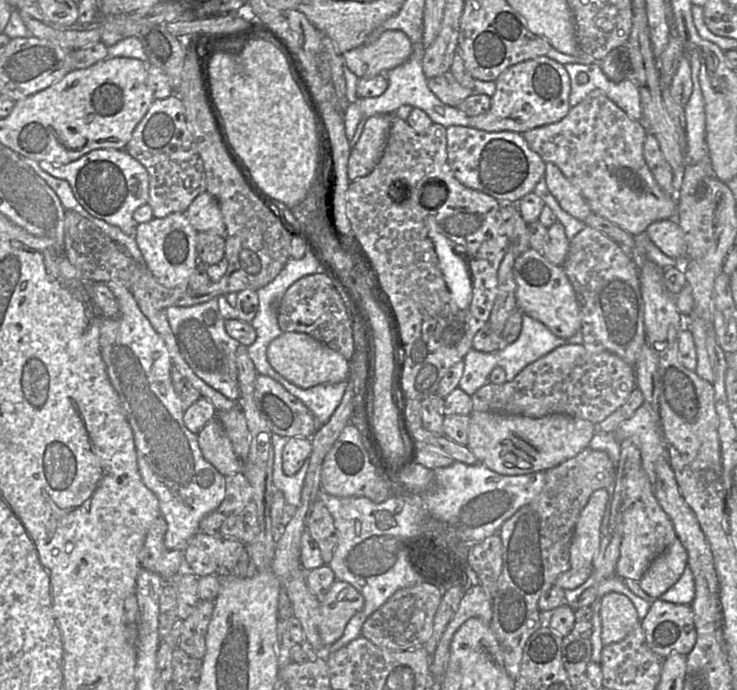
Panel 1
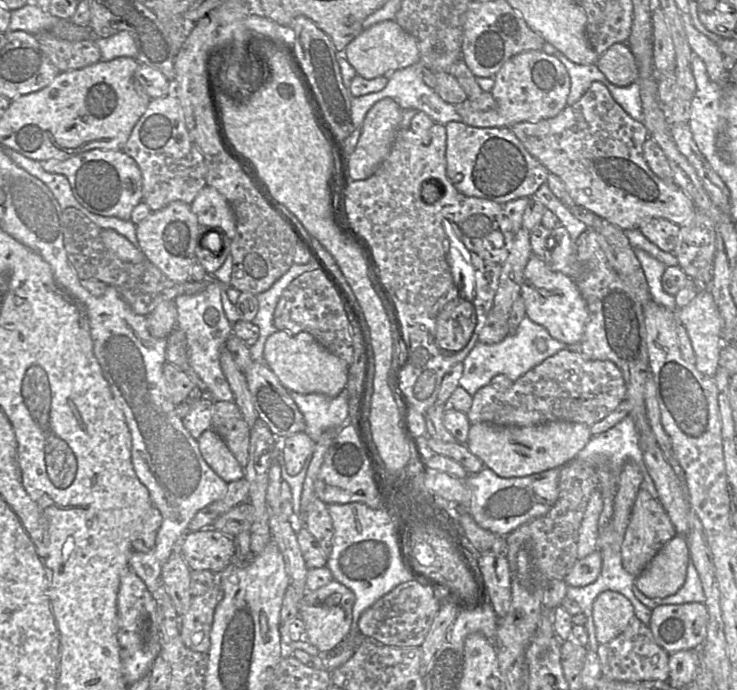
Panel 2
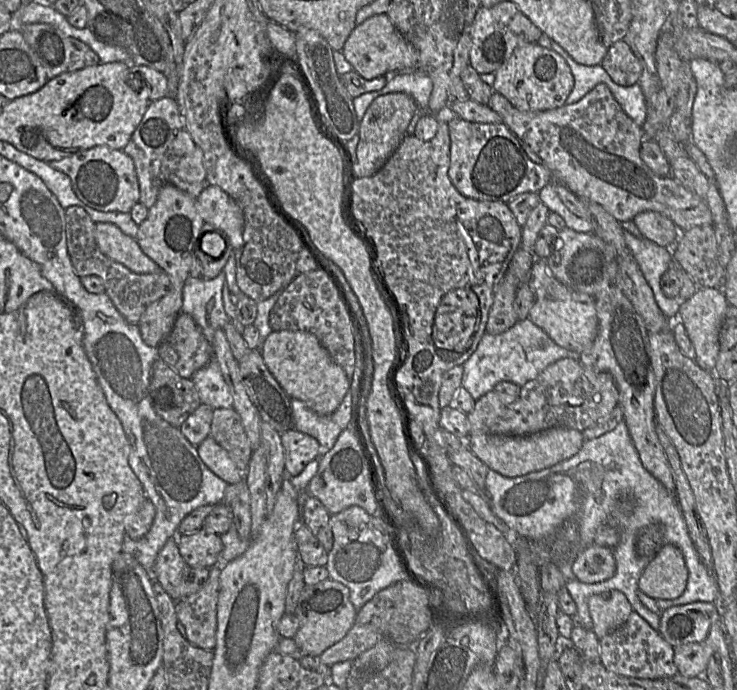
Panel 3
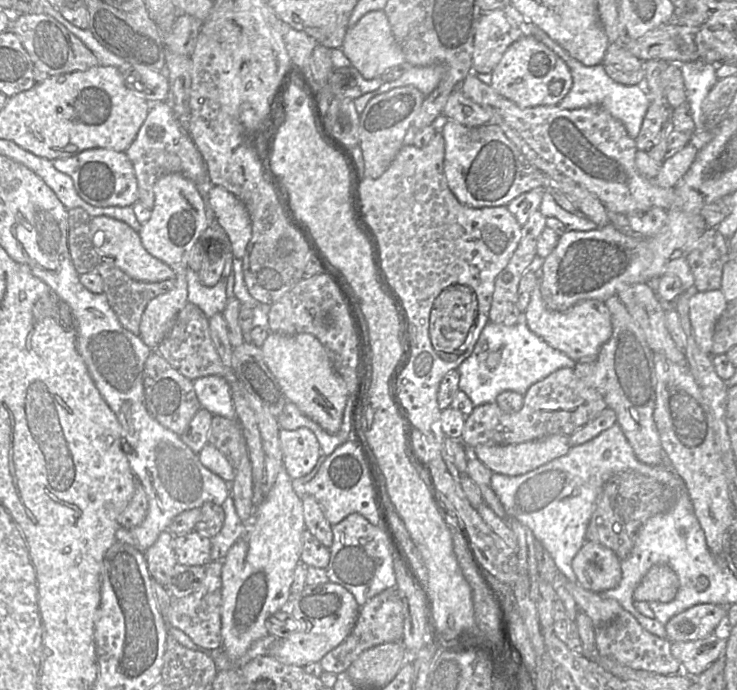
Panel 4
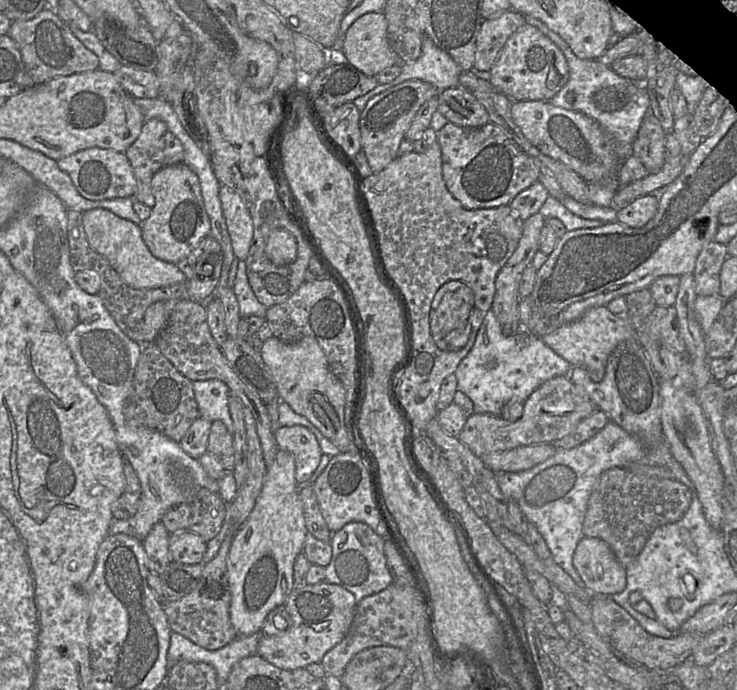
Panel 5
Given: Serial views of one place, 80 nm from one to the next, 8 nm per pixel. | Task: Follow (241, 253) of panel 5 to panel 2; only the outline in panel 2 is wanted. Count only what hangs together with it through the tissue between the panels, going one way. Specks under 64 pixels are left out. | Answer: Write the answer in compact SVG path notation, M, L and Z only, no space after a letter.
M205 186L190 204L200 226L218 229L230 239L236 234L236 219L227 200L215 188Z

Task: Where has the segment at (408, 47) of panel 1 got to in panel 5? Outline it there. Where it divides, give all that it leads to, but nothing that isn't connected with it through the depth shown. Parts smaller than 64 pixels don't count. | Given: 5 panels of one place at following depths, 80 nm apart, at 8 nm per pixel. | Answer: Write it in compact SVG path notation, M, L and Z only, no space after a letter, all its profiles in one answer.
M384 11L369 12L355 20L345 34L342 51L366 76L375 76L400 61L388 39Z

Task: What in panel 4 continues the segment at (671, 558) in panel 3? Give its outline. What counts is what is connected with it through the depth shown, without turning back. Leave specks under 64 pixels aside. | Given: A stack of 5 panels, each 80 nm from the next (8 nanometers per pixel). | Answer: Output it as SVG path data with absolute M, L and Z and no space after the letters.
M666 564L653 565L633 593L634 601L672 601L678 592L679 579L676 572Z

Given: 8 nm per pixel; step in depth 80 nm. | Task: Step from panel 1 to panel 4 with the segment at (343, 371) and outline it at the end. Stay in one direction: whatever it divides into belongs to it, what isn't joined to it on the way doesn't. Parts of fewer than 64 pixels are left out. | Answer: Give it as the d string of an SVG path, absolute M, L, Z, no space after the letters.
M269 332L261 346L264 362L276 378L281 390L289 402L294 403L298 409L317 423L329 434L339 431L344 409L348 400L347 386L342 377L335 371L327 350L312 334L299 333L294 335Z

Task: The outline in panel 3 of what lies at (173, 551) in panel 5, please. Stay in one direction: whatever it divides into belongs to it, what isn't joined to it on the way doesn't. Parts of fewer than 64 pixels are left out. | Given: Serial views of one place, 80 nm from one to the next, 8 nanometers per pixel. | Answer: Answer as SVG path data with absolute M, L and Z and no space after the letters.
M201 528L177 535L177 545L185 564L191 568L212 568L220 565L223 543L220 535Z

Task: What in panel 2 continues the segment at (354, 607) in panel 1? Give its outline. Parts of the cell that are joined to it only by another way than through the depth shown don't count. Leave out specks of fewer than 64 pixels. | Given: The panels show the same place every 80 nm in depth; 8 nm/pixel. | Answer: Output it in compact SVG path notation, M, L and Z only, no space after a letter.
M333 579L317 590L306 590L300 600L298 616L305 625L305 636L319 652L331 652L347 637L352 623L352 611L355 602L354 593Z

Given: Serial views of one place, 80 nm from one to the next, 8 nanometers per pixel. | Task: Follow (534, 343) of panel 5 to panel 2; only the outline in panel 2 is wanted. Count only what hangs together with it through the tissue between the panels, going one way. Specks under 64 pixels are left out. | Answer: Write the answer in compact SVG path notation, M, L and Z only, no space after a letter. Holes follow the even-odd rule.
M525 316L520 322L516 333L508 334L501 342L495 344L478 342L473 347L463 361L464 370L459 380L459 386L473 396L480 388L491 384L492 378L498 374L504 374L515 382L526 372L563 349L581 353L581 344L565 344L560 342L554 339L543 326ZM537 338L542 338L546 341L547 348L544 352L540 352L536 348L534 341Z

